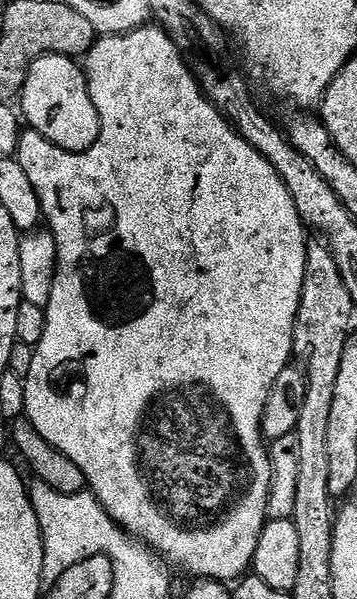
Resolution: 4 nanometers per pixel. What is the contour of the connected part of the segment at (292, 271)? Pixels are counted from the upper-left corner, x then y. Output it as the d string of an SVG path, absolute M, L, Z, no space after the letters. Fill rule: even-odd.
M142 27L132 30L130 33L121 33L115 36L100 36L87 53L86 64L91 64L91 69L89 68L89 88L100 123L99 138L88 149L82 151L62 149L49 139L45 139L41 133L33 128L28 128L23 132L19 140L17 164L21 167L21 171L25 171L25 175L29 175L29 183L33 183L33 191L39 196L39 208L45 218L45 225L47 221L46 228L55 236L57 259L59 260L53 279L53 295L49 295L49 303L46 308L47 326L45 327L45 335L41 335L41 343L34 346L33 365L25 376L25 407L23 412L25 417L31 421L33 427L53 448L63 452L81 469L86 477L86 484L89 486L90 492L94 493L95 498L107 509L107 513L132 537L138 537L144 545L154 549L164 561L170 563L176 570L184 569L185 572L192 573L190 575L192 578L235 583L254 566L257 545L269 520L267 508L270 507L271 501L273 502L275 471L271 463L268 442L263 436L263 416L269 403L269 393L273 391L273 383L277 383L277 375L281 375L281 371L289 368L293 361L295 320L299 315L301 291L305 283L305 263L307 262L309 237L303 234L305 222L293 203L293 195L289 195L285 183L281 183L275 168L260 153L253 151L253 147L220 115L217 107L213 107L213 103L203 94L199 80L191 72L190 65L183 58L170 35L164 29L149 28Z

